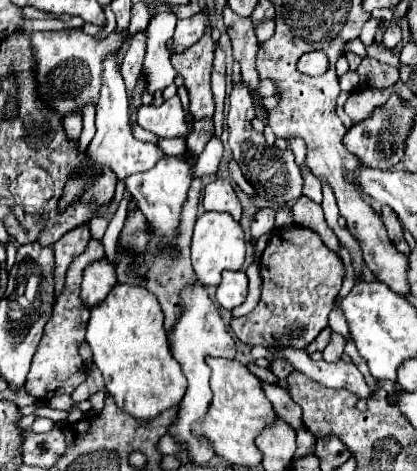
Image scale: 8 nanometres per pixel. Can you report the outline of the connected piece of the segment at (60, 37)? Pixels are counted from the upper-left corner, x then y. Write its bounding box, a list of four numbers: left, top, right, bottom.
[32,28,124,118]

